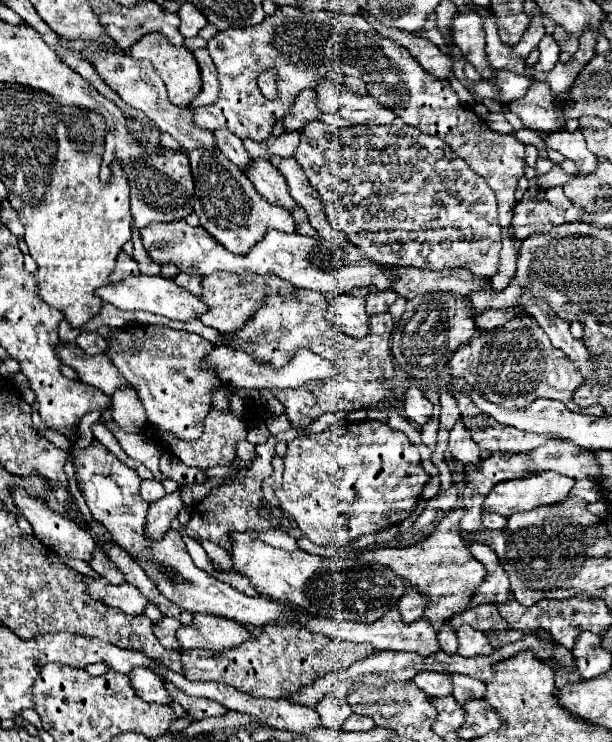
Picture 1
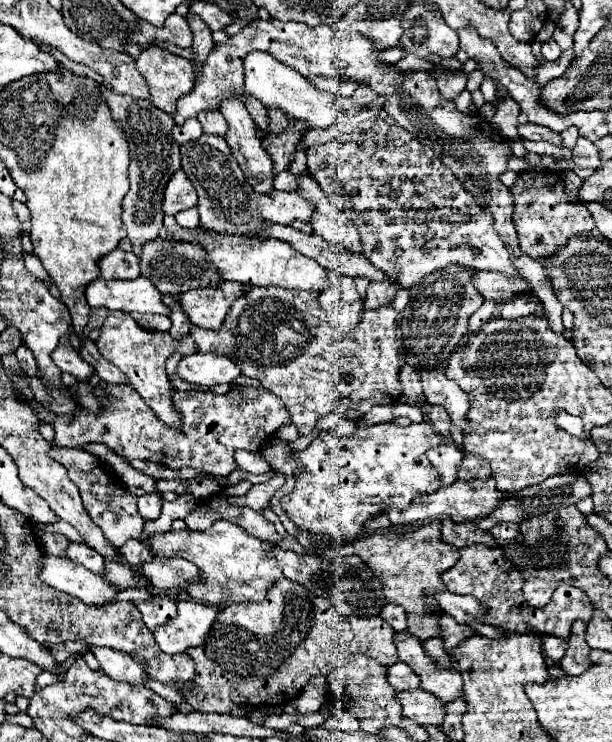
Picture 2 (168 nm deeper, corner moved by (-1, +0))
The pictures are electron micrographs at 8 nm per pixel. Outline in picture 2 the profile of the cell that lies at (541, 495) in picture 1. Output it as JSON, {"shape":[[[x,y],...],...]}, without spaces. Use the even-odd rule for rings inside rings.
{"shape":[[[455,481],[449,487],[439,487],[435,493],[421,495],[413,499],[409,509],[405,511],[389,511],[389,521],[393,525],[405,525],[405,523],[415,523],[415,521],[433,521],[433,519],[453,519],[453,521],[473,521],[475,517],[491,515],[493,509],[501,507],[505,499],[511,495],[499,489],[489,489],[489,483],[465,483],[465,481]]]}

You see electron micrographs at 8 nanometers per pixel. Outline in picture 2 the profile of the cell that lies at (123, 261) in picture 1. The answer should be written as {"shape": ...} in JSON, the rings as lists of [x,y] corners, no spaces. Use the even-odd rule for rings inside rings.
{"shape":[[[115,249],[99,261],[103,279],[137,279],[141,275],[139,257],[123,249]]]}

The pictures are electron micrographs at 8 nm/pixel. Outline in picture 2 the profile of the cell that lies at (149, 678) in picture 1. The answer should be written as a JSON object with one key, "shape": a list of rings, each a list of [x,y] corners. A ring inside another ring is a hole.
{"shape":[[[97,647],[93,655],[97,657],[97,661],[101,663],[101,669],[107,671],[109,677],[129,683],[129,685],[145,685],[145,679],[147,679],[145,669],[139,663],[135,663],[129,655],[125,655],[123,651],[109,649],[109,647],[105,649]]]}

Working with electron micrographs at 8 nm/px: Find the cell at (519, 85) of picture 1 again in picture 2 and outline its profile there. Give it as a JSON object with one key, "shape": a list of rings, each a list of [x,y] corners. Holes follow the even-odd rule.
{"shape":[[[573,49],[563,51],[561,57],[557,61],[553,61],[553,63],[537,65],[535,67],[535,83],[537,83],[537,87],[545,87],[551,79],[561,77],[565,73],[565,69],[571,65],[571,61],[573,61]]]}

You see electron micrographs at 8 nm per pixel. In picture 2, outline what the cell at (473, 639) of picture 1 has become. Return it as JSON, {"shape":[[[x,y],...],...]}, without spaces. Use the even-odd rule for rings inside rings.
{"shape":[[[443,615],[441,617],[441,629],[443,629],[443,633],[441,633],[441,637],[443,637],[443,643],[445,643],[445,651],[453,651],[455,647],[459,647],[465,639],[469,639],[471,635],[475,635],[475,629],[471,629],[469,625],[461,625],[461,623],[457,623],[453,617],[449,617],[449,615]]]}

